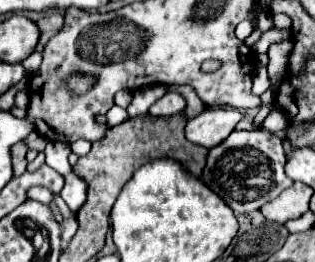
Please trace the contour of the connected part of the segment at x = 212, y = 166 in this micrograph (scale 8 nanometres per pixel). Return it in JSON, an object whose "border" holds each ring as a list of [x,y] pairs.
{"border":[[[265,127],[235,129],[223,143],[209,149],[201,181],[213,189],[235,213],[251,213],[279,197],[293,181],[285,175],[283,139]]]}

